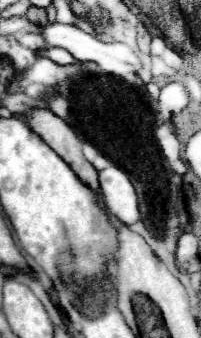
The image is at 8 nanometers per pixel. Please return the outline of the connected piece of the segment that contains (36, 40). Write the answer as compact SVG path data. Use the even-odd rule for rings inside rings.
M28 33L28 37L22 41L20 39L20 43L24 45L24 47L28 47L28 49L44 49L46 47L46 41L44 41L44 37L42 35L34 35L34 33Z

